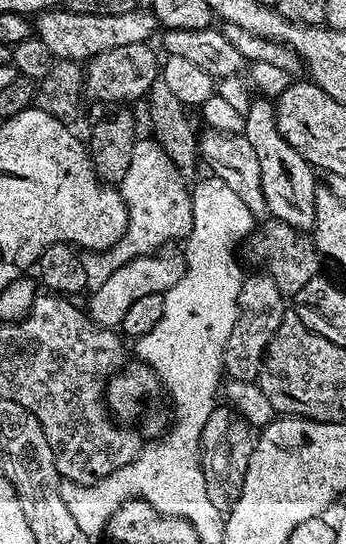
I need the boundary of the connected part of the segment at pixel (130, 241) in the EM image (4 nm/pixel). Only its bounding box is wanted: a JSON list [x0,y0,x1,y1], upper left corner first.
[81,138,192,291]

